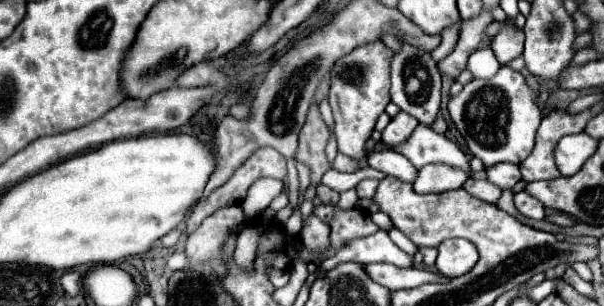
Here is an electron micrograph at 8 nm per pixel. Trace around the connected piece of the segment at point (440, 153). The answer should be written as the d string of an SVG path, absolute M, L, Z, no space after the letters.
M418 125L412 137L404 145L394 147L394 151L406 155L418 169L428 163L448 163L470 174L471 168L466 154L462 153L450 139L434 133L426 125Z

